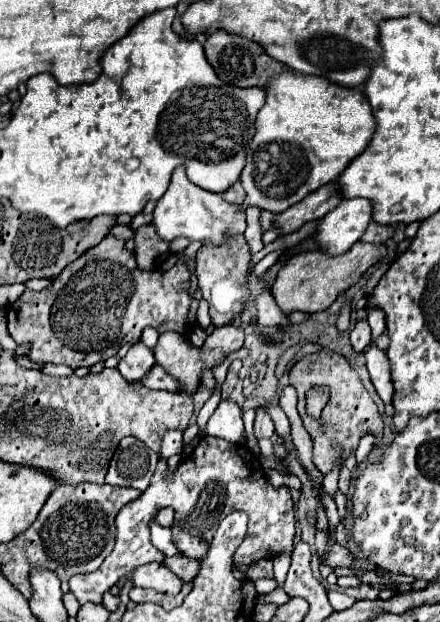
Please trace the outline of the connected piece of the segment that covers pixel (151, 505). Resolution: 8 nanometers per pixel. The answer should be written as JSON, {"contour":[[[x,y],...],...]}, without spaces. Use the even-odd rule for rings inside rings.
{"contour":[[[205,435],[195,451],[175,471],[169,471],[167,461],[161,457],[149,489],[145,489],[139,499],[131,501],[119,511],[115,519],[117,539],[111,555],[103,561],[101,569],[87,575],[77,575],[69,581],[71,593],[81,605],[101,603],[103,593],[109,591],[121,577],[129,575],[133,567],[162,561],[164,554],[152,546],[149,524],[155,513],[163,507],[173,507],[173,543],[191,559],[201,559],[205,555],[219,521],[235,509],[249,515],[249,533],[239,545],[239,551],[235,551],[235,565],[253,565],[259,559],[273,559],[279,553],[293,551],[295,506],[289,489],[271,487],[265,471],[259,465],[259,459],[247,447],[233,445],[221,437]]]}

